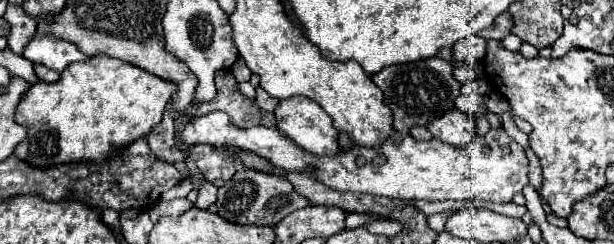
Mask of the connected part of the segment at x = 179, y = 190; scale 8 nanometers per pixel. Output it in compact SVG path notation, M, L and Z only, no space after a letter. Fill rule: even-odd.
M188 178L188 180L182 180L180 184L176 184L172 190L168 190L168 192L164 192L162 194L162 198L164 200L174 200L174 198L184 198L184 196L188 196L188 192L194 188L194 182Z

